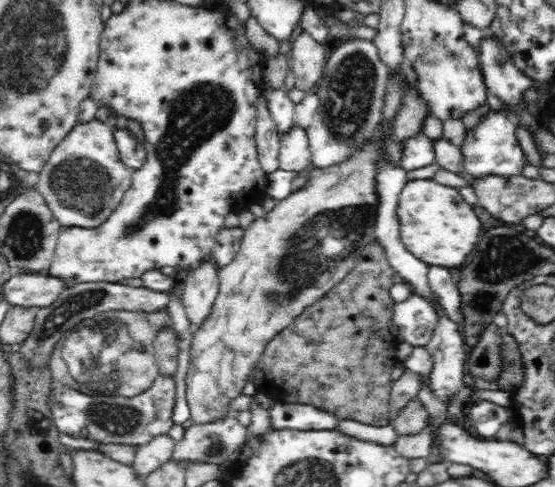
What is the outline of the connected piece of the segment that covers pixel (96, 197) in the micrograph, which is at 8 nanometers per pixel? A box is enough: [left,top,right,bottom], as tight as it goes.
[36,118,132,228]

